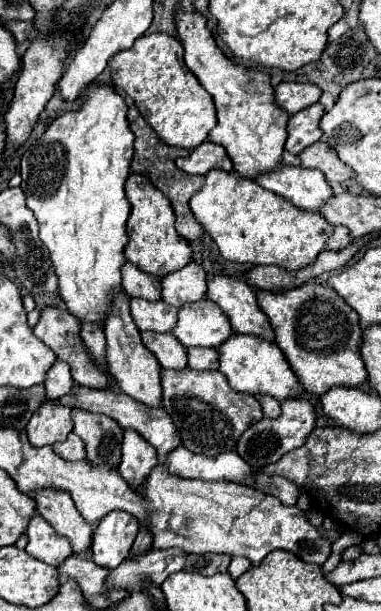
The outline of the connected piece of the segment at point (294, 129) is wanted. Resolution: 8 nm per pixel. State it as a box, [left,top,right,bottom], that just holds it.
[286,102,324,154]

